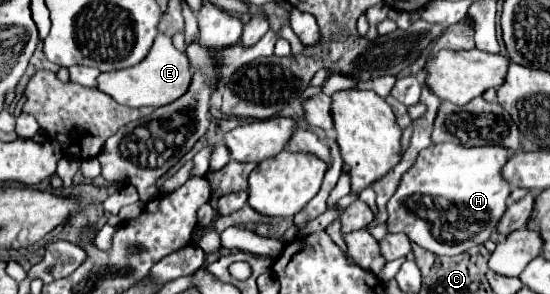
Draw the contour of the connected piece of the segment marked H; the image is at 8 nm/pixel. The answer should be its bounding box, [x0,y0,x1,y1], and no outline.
[388,143,510,255]

